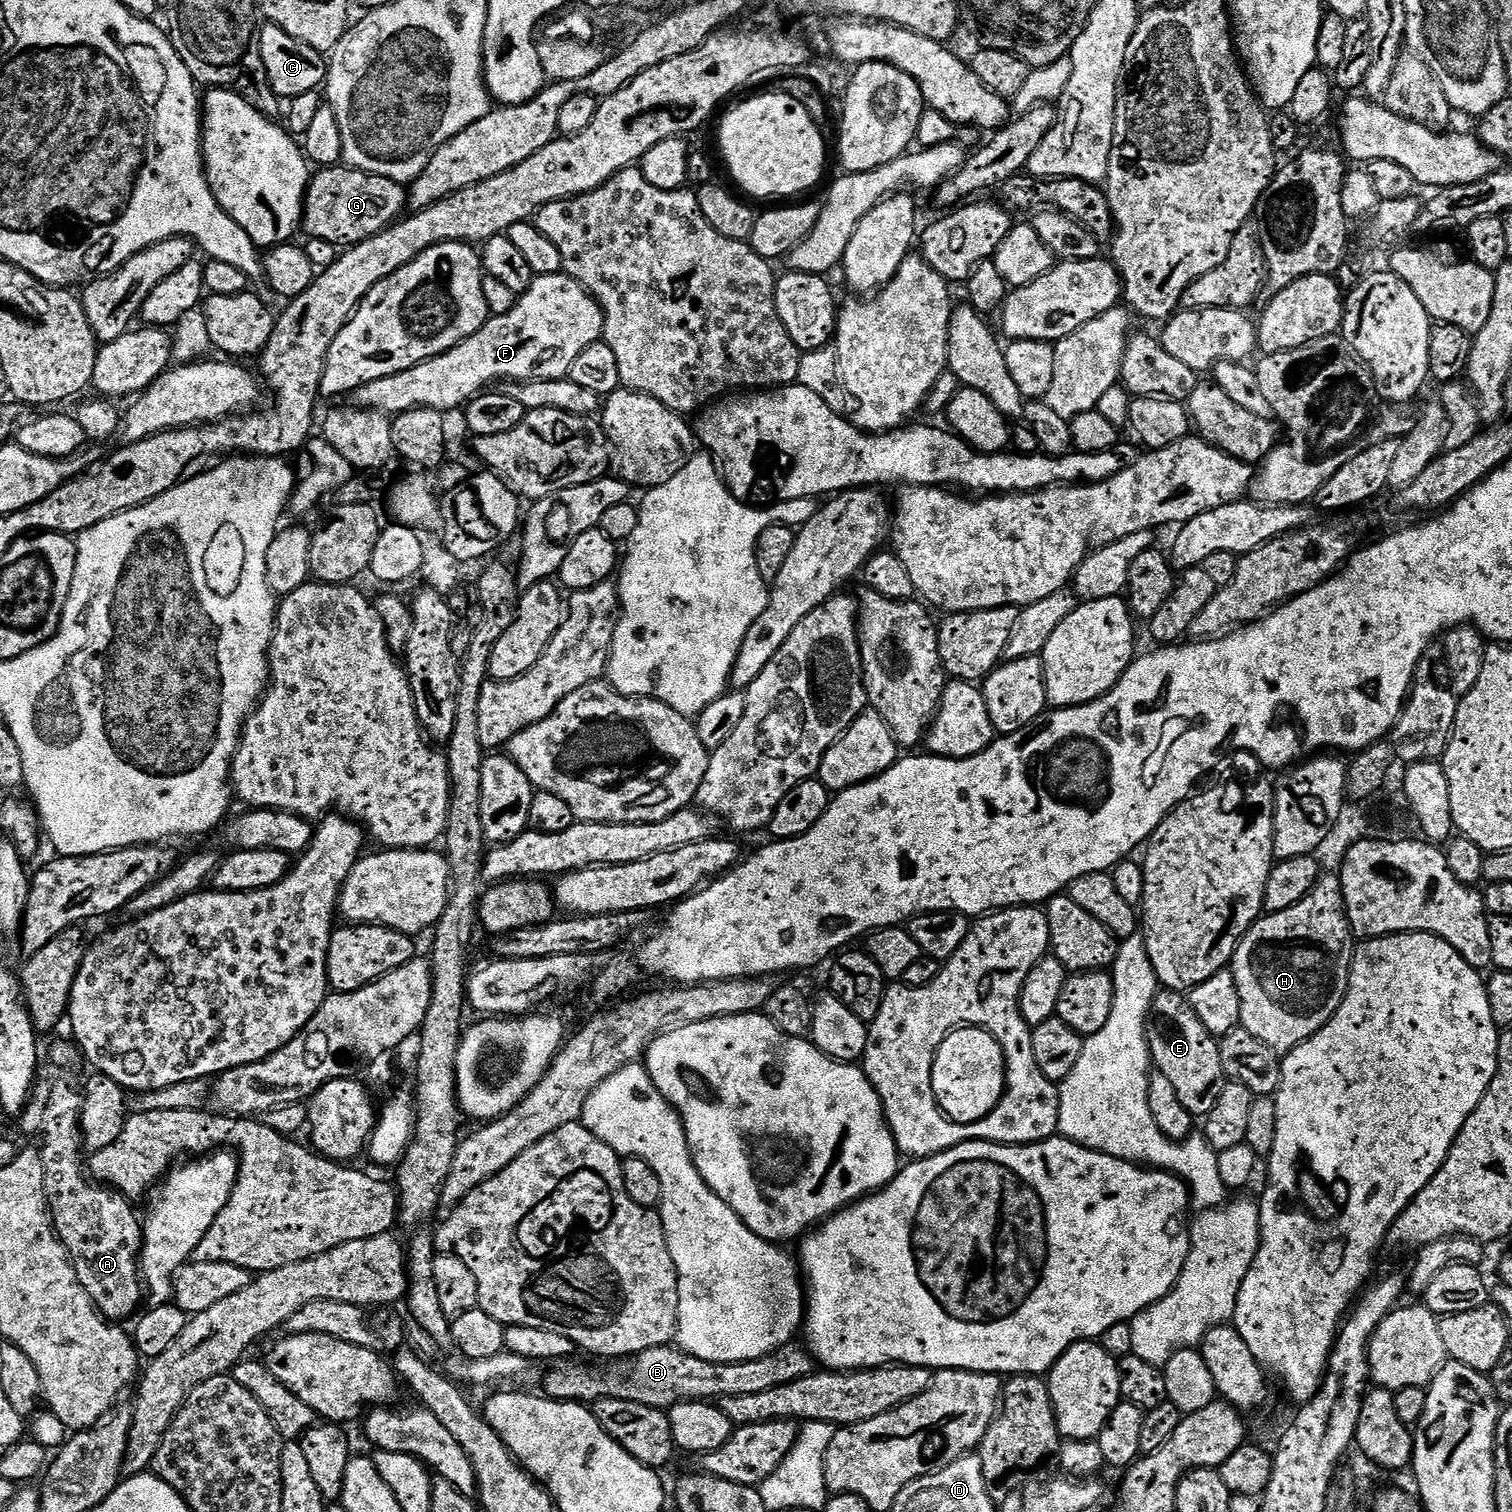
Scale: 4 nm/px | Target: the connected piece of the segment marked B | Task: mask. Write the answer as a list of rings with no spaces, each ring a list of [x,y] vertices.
[[[789,1342],[776,1348],[770,1354],[766,1354],[757,1360],[746,1362],[734,1362],[723,1364],[722,1362],[706,1362],[702,1358],[692,1356],[679,1346],[665,1346],[663,1348],[651,1348],[642,1350],[637,1356],[627,1357],[623,1362],[616,1362],[613,1368],[605,1372],[595,1372],[592,1368],[564,1368],[568,1366],[556,1366],[552,1373],[544,1380],[543,1395],[550,1400],[567,1400],[579,1402],[585,1406],[591,1405],[597,1400],[605,1398],[609,1400],[629,1400],[630,1402],[642,1402],[651,1408],[672,1408],[681,1404],[684,1400],[702,1400],[705,1402],[719,1402],[722,1397],[730,1394],[758,1394],[762,1390],[774,1390],[774,1386],[786,1386],[786,1382],[794,1382],[798,1378],[806,1378],[814,1371],[812,1353],[803,1343]]]

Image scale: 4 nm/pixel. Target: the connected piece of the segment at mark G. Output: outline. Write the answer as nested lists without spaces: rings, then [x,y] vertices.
[[[324,166],[320,172],[308,181],[308,190],[304,193],[304,219],[302,221],[302,232],[308,238],[322,238],[326,242],[347,250],[353,244],[360,244],[366,238],[376,236],[383,228],[388,228],[397,220],[401,219],[408,203],[409,193],[405,185],[396,180],[371,176],[357,168],[347,166]]]

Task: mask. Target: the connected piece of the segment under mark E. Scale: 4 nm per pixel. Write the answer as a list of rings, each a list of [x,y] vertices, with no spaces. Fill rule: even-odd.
[[[1157,991],[1156,1000],[1148,1012],[1144,1037],[1148,1039],[1148,1052],[1152,1056],[1155,1071],[1166,1074],[1182,1106],[1190,1110],[1192,1117],[1203,1118],[1210,1110],[1214,1110],[1214,1102],[1218,1102],[1226,1083],[1220,1046],[1217,1037],[1208,1032],[1206,1026],[1202,1026],[1198,1014],[1194,1014],[1181,993]]]

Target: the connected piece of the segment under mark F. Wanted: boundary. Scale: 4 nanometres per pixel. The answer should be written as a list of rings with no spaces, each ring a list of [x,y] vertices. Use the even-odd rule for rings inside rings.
[[[557,274],[536,276],[532,285],[519,293],[514,310],[510,314],[492,316],[470,338],[441,356],[430,358],[410,370],[402,370],[390,378],[378,378],[366,386],[356,389],[355,403],[361,408],[374,408],[385,414],[409,412],[411,408],[438,408],[449,410],[467,405],[474,396],[479,396],[495,380],[516,380],[512,382],[531,382],[533,380],[562,380],[567,377],[574,358],[586,350],[586,346],[597,343],[604,335],[604,315],[600,303],[574,279],[573,276]]]

